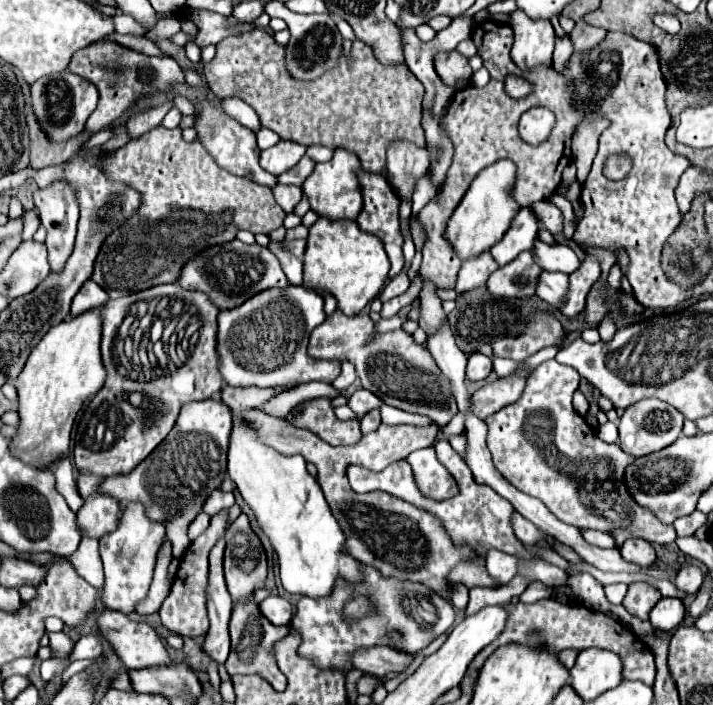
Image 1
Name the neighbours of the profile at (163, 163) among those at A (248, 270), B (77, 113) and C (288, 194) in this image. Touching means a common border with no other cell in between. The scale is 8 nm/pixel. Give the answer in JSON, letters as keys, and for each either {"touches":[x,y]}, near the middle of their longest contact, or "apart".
{"A":{"touches":[198,252]},"B":"apart","C":{"touches":[277,202]}}

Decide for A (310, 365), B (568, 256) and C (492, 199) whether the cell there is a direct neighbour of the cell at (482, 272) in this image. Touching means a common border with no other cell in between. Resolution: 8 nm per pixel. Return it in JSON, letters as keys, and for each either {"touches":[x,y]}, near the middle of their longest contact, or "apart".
{"A":"apart","B":"apart","C":{"touches":[476,256]}}

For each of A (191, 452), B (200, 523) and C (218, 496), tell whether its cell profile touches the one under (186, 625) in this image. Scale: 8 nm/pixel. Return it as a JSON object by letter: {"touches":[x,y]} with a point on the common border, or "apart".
{"A":{"touches":[185,549]},"B":{"touches":[204,530]},"C":{"touches":[220,510]}}

